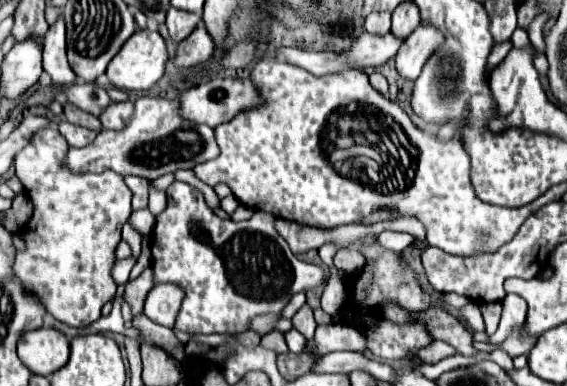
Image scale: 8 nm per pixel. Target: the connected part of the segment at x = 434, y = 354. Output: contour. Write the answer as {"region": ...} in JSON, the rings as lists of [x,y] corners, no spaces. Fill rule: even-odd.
{"region":[[[436,340],[436,342],[430,344],[428,348],[418,350],[418,354],[420,354],[422,362],[426,362],[426,364],[434,364],[434,362],[438,362],[438,360],[442,360],[442,358],[446,358],[446,356],[454,356],[454,354],[458,354],[458,352],[456,352],[454,346],[442,342],[442,340]]]}

